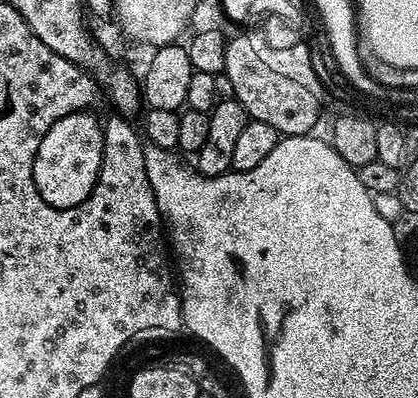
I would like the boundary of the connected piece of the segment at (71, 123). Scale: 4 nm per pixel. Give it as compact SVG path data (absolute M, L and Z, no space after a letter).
M92 110L76 111L51 125L47 137L39 141L39 153L35 153L33 180L35 189L47 205L55 209L71 209L83 205L97 184L103 161L105 133L102 120L93 116Z

